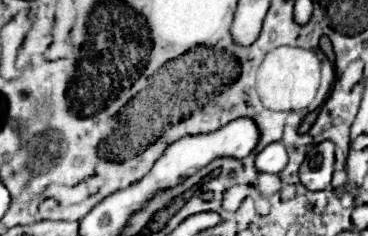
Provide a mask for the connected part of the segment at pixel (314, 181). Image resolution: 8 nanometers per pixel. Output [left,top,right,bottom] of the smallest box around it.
[300,142,334,190]

